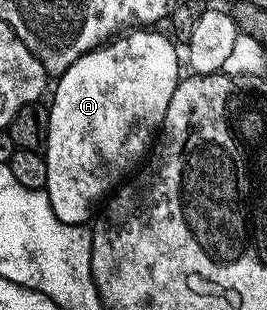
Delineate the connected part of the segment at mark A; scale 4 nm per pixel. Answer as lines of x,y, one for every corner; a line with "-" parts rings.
150,30
130,31
122,34
127,34
127,36
119,35
117,38
111,39
109,42
101,46
91,47
91,52
84,53
75,64
68,65
66,73
59,78
58,85
54,88
54,101
49,101
50,129
48,130
48,138
44,145
44,155
46,157
46,165
48,166
48,182
46,183
44,191
46,197
50,199
50,205
56,214
56,218
60,218
62,224
85,225
87,223
86,219
93,214
94,207
98,204
98,199
100,199
100,204
103,197
107,194
113,193
115,189
117,189
119,185
121,185
123,181
125,181
127,177
129,177
131,173
133,173
135,169
147,159
148,153
151,151
152,145
155,143
156,137
159,135
162,123
164,122
164,114
168,110
168,102
172,98
172,94
178,85
180,79
180,71
178,72
180,52
177,52
177,50
174,49
173,42
162,32
146,32

